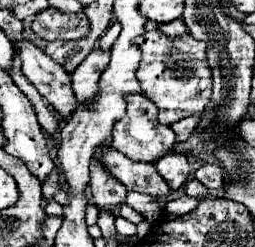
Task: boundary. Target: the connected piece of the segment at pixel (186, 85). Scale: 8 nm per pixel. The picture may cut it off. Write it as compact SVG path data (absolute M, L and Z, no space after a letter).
M159 29L147 31L137 37L135 43L141 47L141 67L137 69L141 93L153 101L161 113L167 113L167 125L205 111L213 87L211 67L205 59L205 43L191 35L167 37Z

